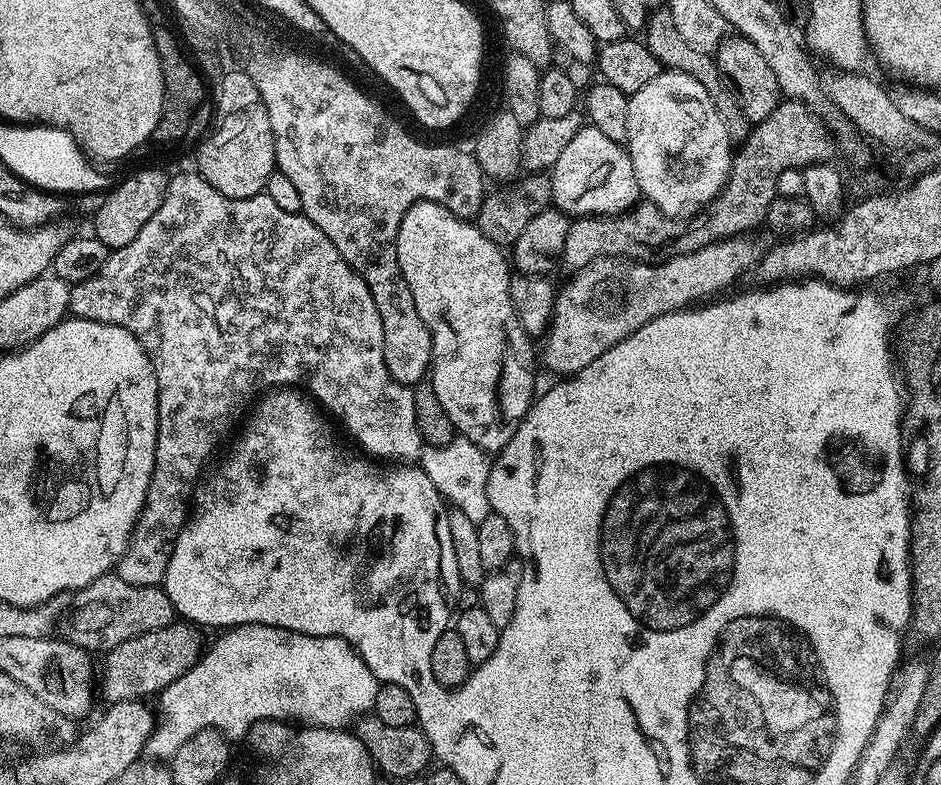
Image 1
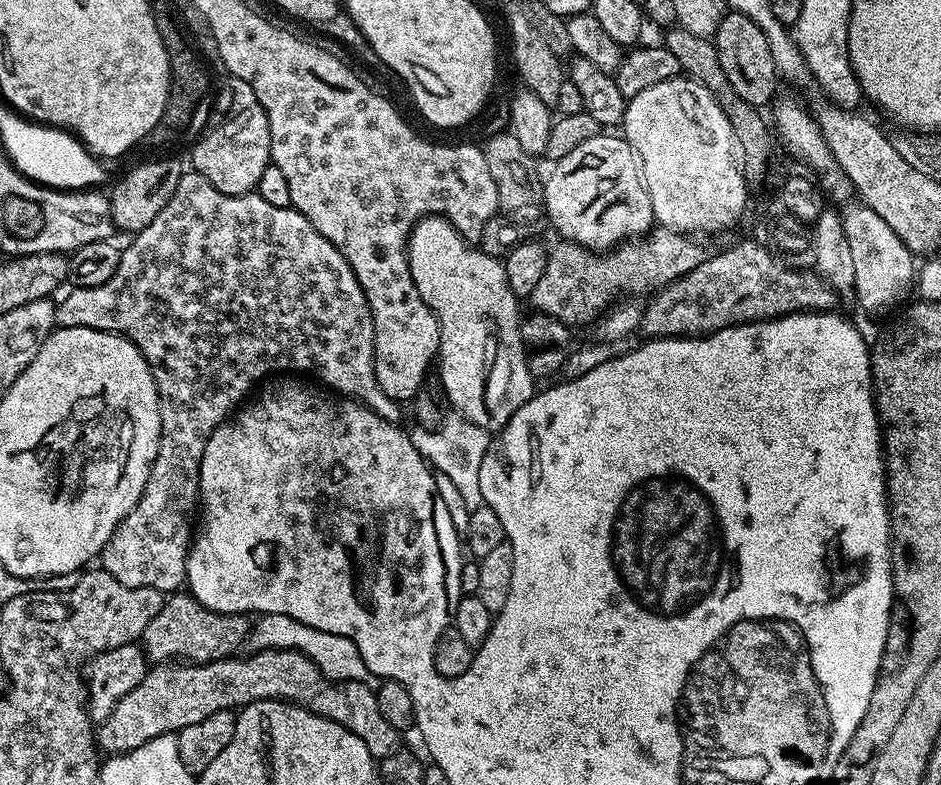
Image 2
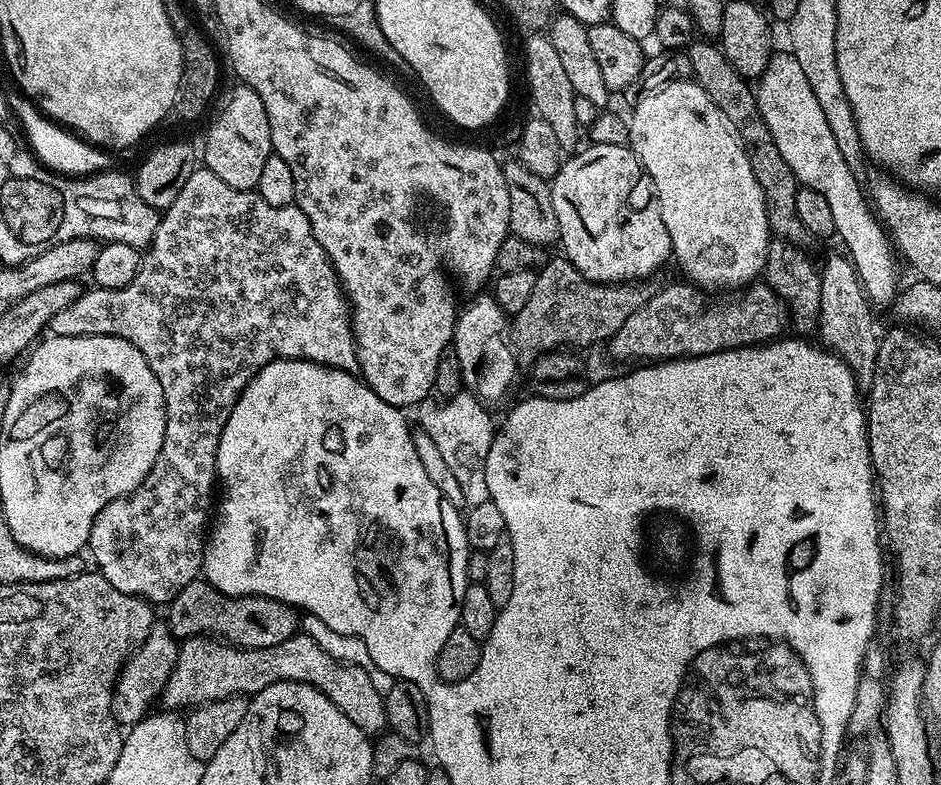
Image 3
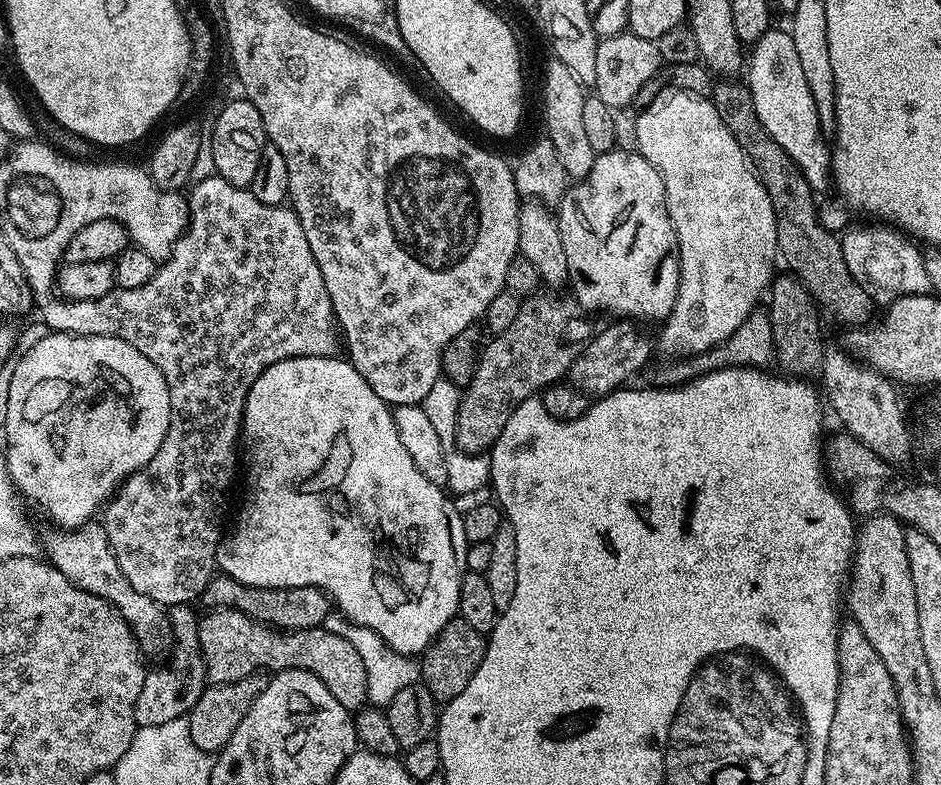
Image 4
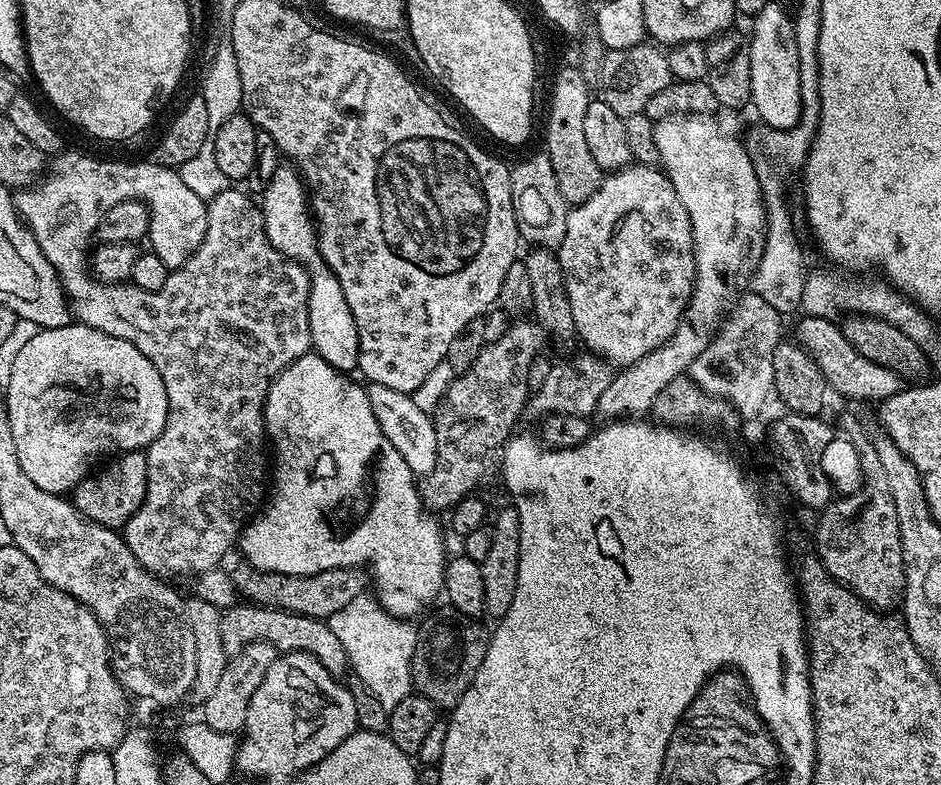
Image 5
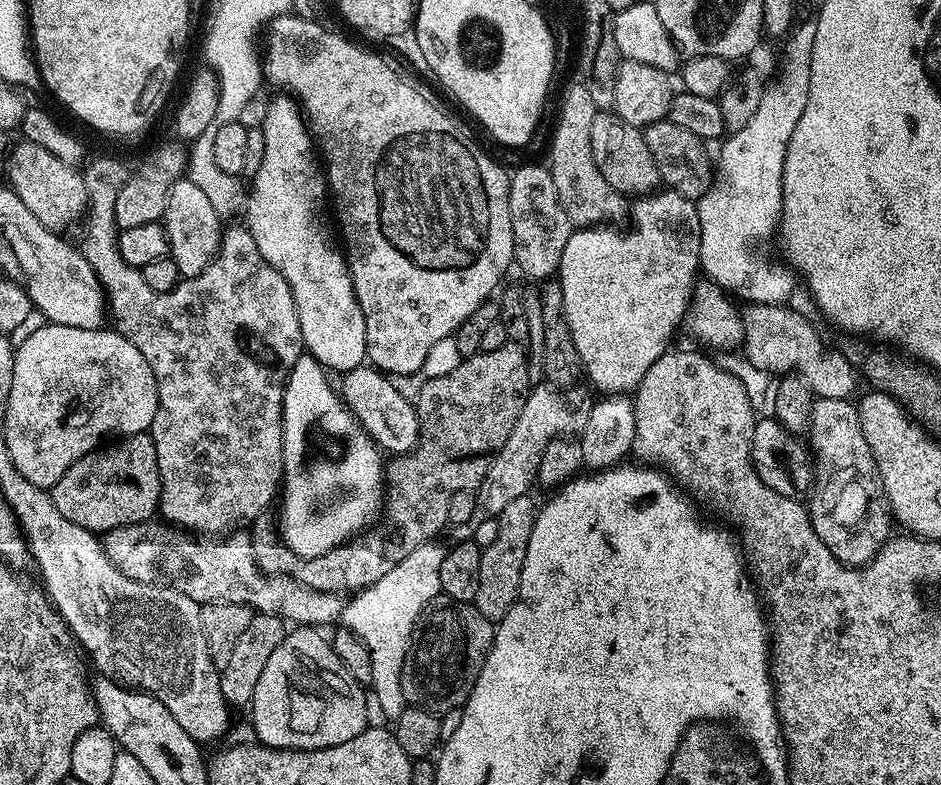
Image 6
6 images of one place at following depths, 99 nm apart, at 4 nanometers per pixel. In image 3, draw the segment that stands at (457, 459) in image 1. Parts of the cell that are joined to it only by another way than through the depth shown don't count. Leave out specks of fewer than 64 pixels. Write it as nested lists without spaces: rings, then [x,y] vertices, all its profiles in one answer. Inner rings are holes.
[[[462,390],[457,396],[451,396],[448,400],[437,402],[429,398],[418,405],[419,427],[426,434],[430,434],[434,446],[438,446],[446,466],[450,466],[458,486],[462,486],[462,498],[468,506],[489,500],[484,471],[486,454],[490,454],[490,446],[492,439],[496,437],[497,425],[492,424],[491,414],[483,407],[487,408],[468,390]]]

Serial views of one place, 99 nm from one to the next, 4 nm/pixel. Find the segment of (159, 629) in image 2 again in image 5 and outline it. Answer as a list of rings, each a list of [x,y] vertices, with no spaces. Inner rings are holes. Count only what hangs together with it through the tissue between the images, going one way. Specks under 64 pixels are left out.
[[[239,562],[230,568],[233,586],[245,601],[257,606],[280,608],[284,612],[293,612],[303,616],[313,616],[324,620],[338,614],[342,606],[354,602],[354,598],[365,595],[364,576],[359,567],[331,568],[322,570],[313,576],[287,576],[277,572],[263,572],[247,562]]]

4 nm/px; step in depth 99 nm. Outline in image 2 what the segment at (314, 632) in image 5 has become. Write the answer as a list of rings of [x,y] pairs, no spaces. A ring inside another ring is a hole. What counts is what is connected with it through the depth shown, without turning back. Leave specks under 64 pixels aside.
[[[262,648],[251,654],[253,656],[233,654],[227,660],[211,660],[209,664],[164,662],[153,667],[146,674],[146,678],[142,678],[142,682],[138,682],[138,686],[134,686],[134,690],[130,690],[130,694],[126,694],[126,698],[122,698],[118,706],[114,706],[111,714],[95,729],[99,751],[104,754],[129,752],[142,746],[142,742],[150,742],[150,738],[179,734],[186,726],[194,726],[194,722],[202,722],[202,718],[210,714],[239,710],[259,700],[286,700],[289,704],[300,704],[314,714],[338,722],[365,742],[366,748],[375,760],[387,758],[399,749],[398,742],[401,736],[399,729],[390,725],[383,717],[382,710],[378,707],[375,689],[371,685],[329,680],[322,674],[322,670],[318,670],[318,666],[311,658],[293,648]]]

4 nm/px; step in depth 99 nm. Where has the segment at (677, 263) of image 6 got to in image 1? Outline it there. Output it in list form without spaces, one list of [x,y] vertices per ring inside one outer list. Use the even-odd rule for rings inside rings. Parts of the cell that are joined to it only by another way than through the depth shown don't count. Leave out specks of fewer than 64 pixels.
[[[585,126],[570,138],[566,150],[558,154],[558,162],[550,170],[551,203],[569,217],[617,216],[637,203],[640,187],[634,178],[634,166],[624,144],[614,142],[602,130]]]

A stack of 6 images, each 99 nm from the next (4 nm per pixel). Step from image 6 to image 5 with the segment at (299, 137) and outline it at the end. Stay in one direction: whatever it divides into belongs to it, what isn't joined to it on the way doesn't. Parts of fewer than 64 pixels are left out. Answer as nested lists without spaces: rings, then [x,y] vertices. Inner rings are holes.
[[[282,166],[270,178],[258,200],[258,207],[264,219],[266,238],[283,256],[298,262],[308,271],[310,294],[308,295],[308,313],[310,314],[310,334],[315,355],[320,356],[339,372],[352,374],[358,368],[358,326],[346,306],[346,294],[338,286],[338,278],[326,266],[316,244],[316,225],[310,211],[308,193],[300,173],[295,167]]]

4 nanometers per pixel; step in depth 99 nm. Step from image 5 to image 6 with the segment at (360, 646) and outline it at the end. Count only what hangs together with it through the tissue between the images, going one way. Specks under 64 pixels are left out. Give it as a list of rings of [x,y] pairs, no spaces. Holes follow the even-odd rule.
[[[429,542],[418,546],[386,578],[374,582],[368,588],[355,593],[352,600],[343,605],[342,624],[364,643],[373,662],[373,682],[370,687],[374,704],[380,707],[388,722],[394,722],[406,707],[402,694],[402,662],[406,658],[412,631],[424,609],[441,595],[440,571],[444,561],[445,545]]]

